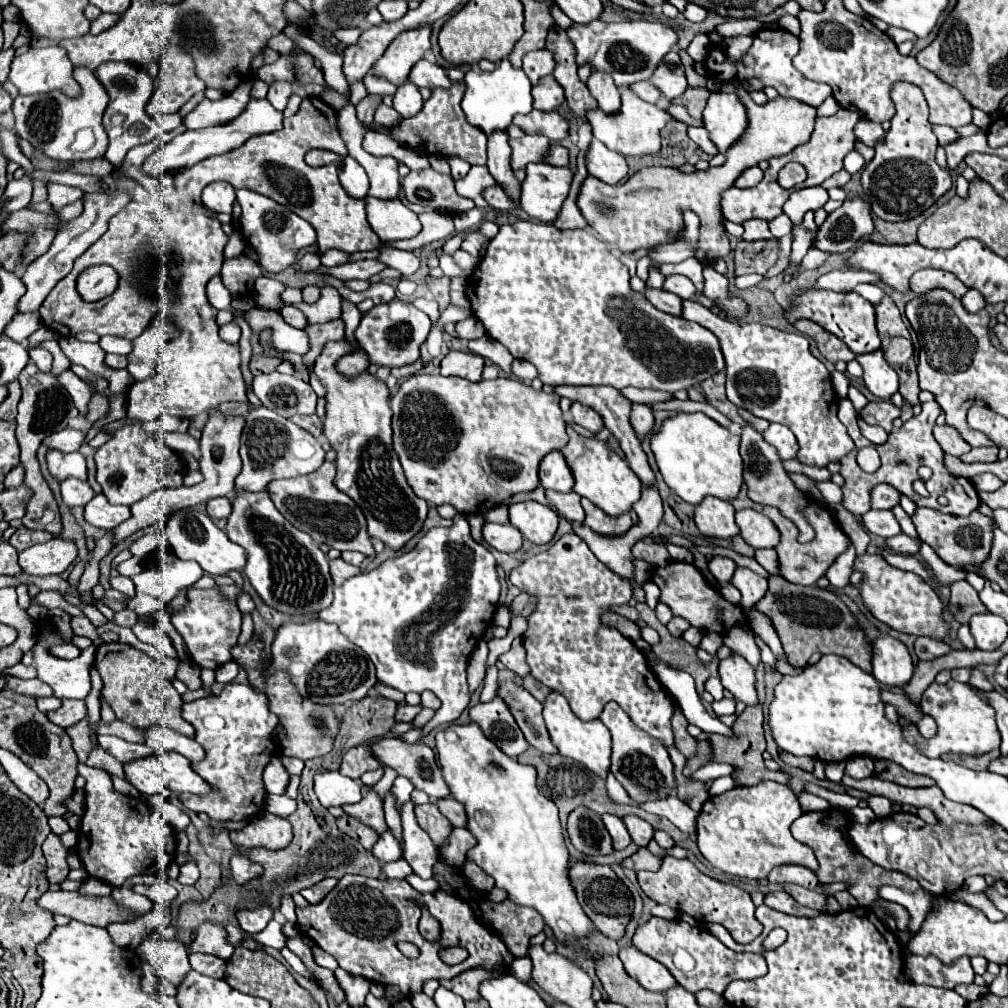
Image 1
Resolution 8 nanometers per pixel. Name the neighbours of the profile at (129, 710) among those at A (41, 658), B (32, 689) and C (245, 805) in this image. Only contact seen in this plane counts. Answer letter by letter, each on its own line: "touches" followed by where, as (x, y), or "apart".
A: touches (95, 655)
B: apart
C: touches (186, 720)

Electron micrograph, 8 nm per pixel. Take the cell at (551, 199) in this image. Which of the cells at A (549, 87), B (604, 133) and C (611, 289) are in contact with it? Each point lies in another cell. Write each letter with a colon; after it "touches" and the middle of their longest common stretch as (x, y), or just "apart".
A: apart
B: apart
C: touches (541, 221)

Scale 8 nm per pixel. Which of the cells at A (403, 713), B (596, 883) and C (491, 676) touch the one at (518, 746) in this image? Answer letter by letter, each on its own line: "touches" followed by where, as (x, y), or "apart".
A: apart
B: apart
C: touches (488, 701)

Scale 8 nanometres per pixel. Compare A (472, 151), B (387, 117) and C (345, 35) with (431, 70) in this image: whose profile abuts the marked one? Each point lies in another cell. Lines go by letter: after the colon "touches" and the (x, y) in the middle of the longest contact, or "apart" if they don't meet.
A: touches (443, 88)
B: apart
C: apart

